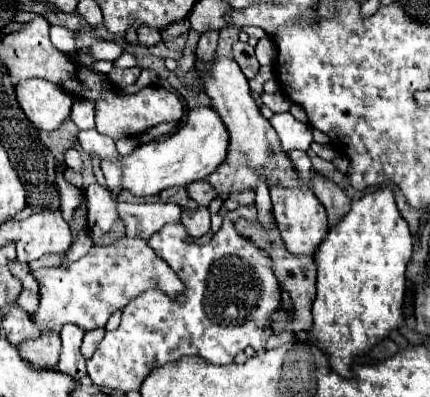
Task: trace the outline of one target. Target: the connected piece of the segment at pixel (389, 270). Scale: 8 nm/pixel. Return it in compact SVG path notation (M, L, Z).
M390 186L354 198L350 212L344 218L340 218L338 224L330 226L326 238L318 246L314 254L318 268L316 298L312 306L314 330L310 330L310 334L312 338L316 338L316 346L320 346L330 356L330 366L340 376L350 378L352 358L368 352L378 340L388 336L390 330L398 328L404 322L402 302L406 292L406 264L410 260L410 254L412 254L410 230L406 220L398 212L394 192Z

